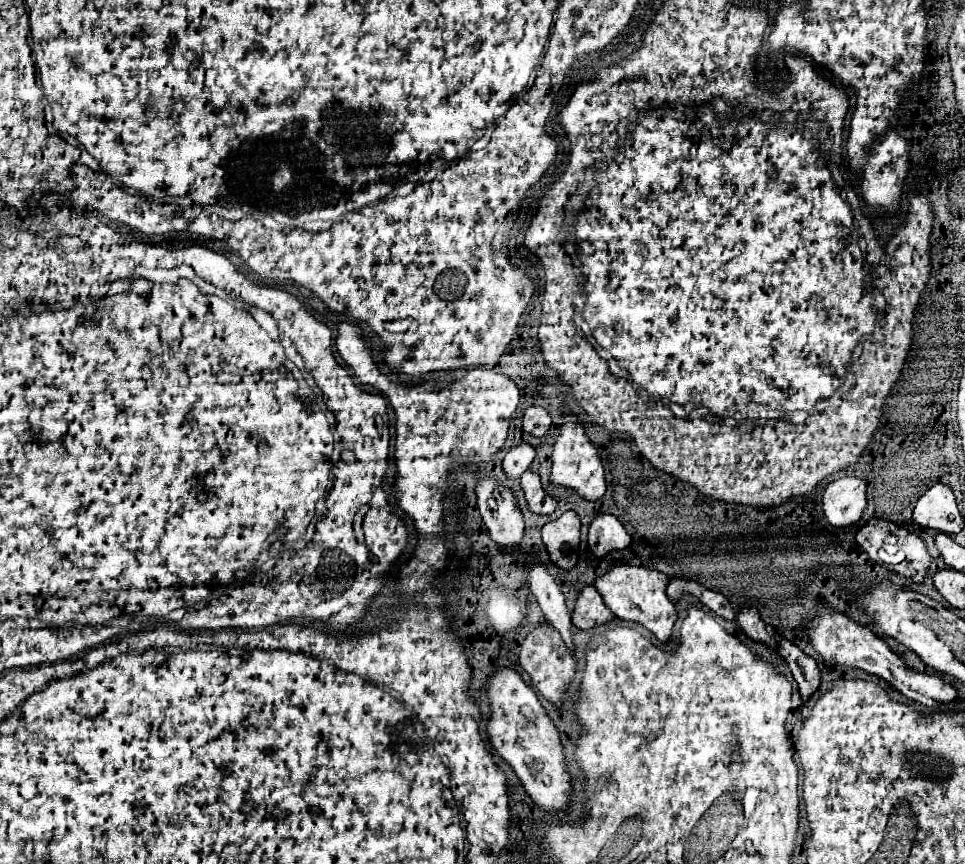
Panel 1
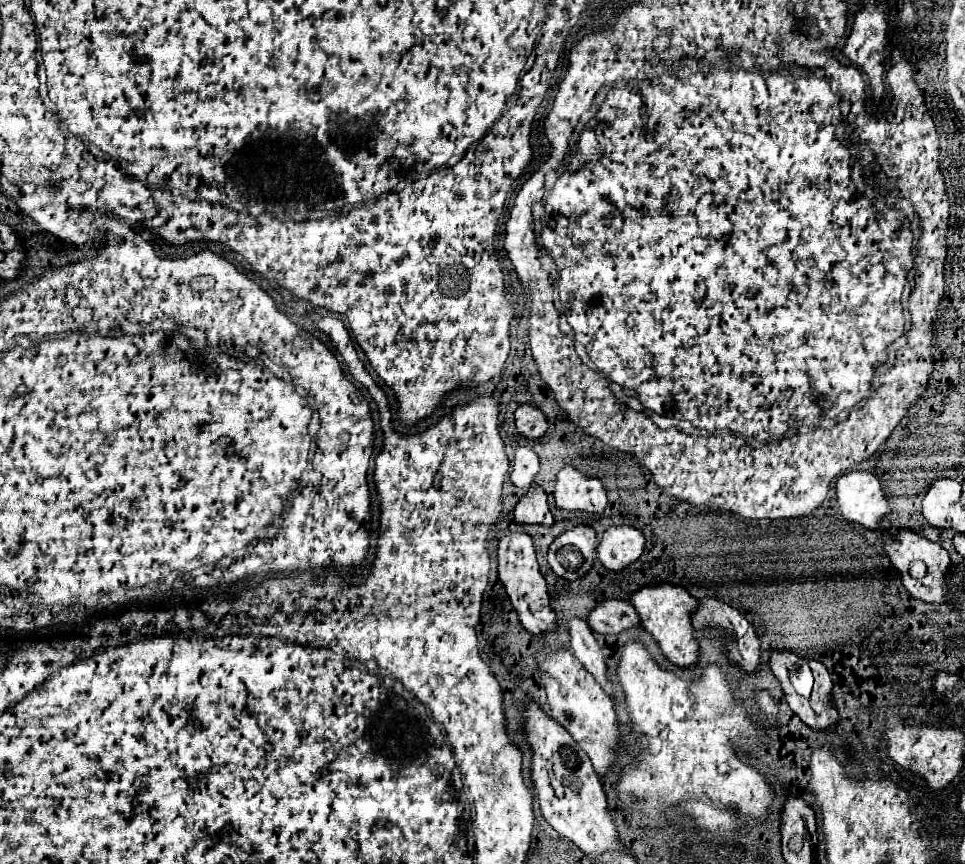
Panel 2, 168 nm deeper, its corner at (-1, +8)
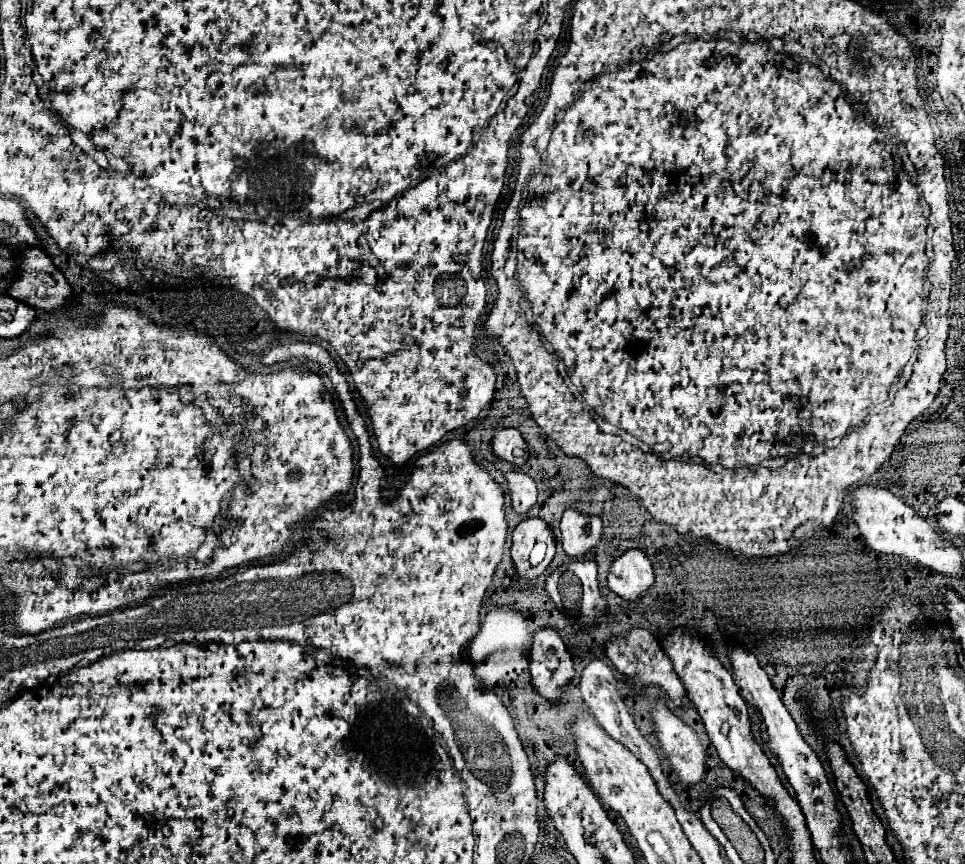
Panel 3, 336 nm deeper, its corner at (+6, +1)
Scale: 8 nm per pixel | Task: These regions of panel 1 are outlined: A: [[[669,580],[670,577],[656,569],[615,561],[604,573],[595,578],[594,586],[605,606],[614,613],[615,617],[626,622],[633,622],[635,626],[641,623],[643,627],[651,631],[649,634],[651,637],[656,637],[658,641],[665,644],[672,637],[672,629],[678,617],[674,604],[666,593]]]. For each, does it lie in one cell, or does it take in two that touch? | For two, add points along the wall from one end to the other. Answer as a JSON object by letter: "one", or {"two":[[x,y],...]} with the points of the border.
{"A":"one"}

